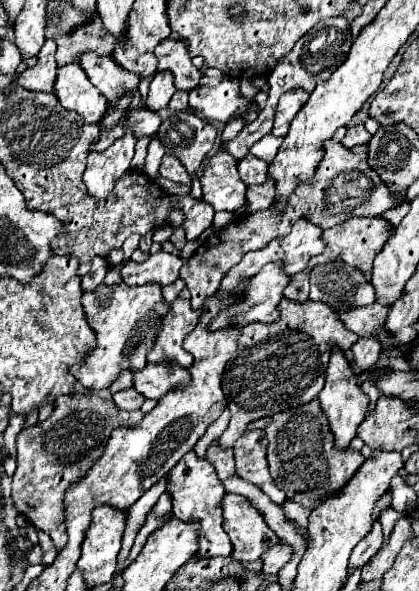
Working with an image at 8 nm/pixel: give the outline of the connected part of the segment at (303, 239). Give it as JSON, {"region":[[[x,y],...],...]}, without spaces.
{"region":[[[301,219],[301,221],[297,221],[297,225],[293,225],[293,231],[291,231],[287,237],[277,237],[277,239],[273,239],[269,245],[265,245],[263,249],[247,253],[247,255],[241,259],[239,265],[235,265],[233,269],[229,269],[229,271],[225,273],[225,277],[223,277],[223,281],[221,281],[215,297],[221,297],[221,299],[229,297],[231,291],[233,291],[243,279],[253,277],[253,275],[255,275],[263,265],[267,265],[267,263],[281,263],[283,269],[285,269],[285,273],[295,275],[295,273],[299,273],[299,271],[303,271],[303,269],[307,267],[307,263],[309,263],[311,257],[323,253],[323,249],[325,249],[325,243],[321,241],[321,229],[319,229],[317,225],[313,225],[311,221]]]}

